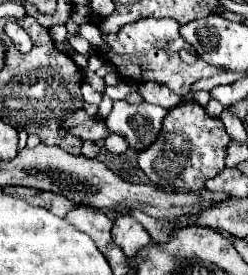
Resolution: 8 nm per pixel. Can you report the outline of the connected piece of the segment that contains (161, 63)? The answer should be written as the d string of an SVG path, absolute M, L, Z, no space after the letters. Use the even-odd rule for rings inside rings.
M145 19L145 21L135 21L129 25L123 25L117 33L103 33L101 31L103 41L109 45L109 61L115 65L115 71L119 75L119 79L127 81L131 79L133 83L143 83L143 81L153 81L159 85L169 87L173 93L177 93L179 97L187 95L191 85L203 77L211 77L215 73L225 73L223 69L213 69L211 65L205 65L205 61L195 61L193 65L181 61L179 51L181 49L189 49L189 45L183 41L183 37L179 35L179 23L173 19Z

